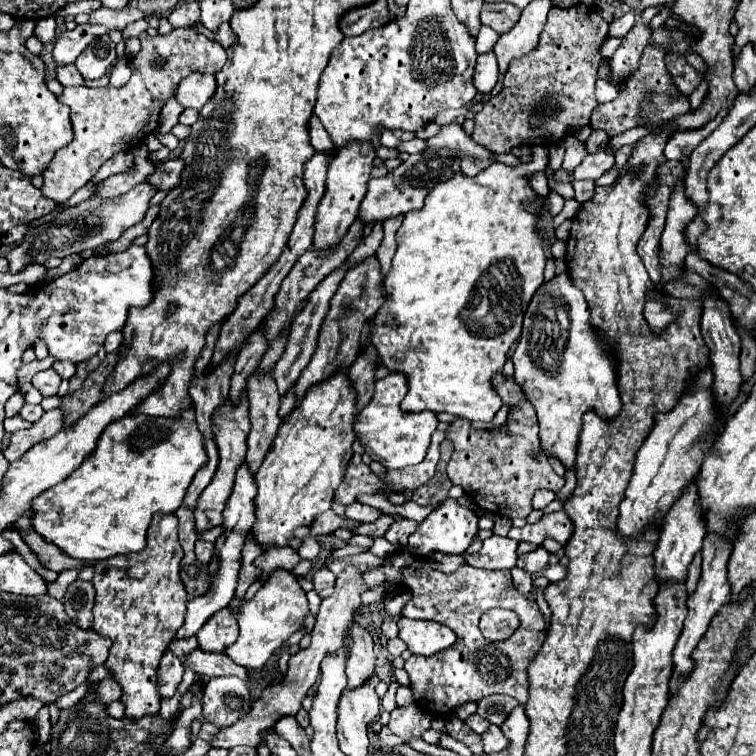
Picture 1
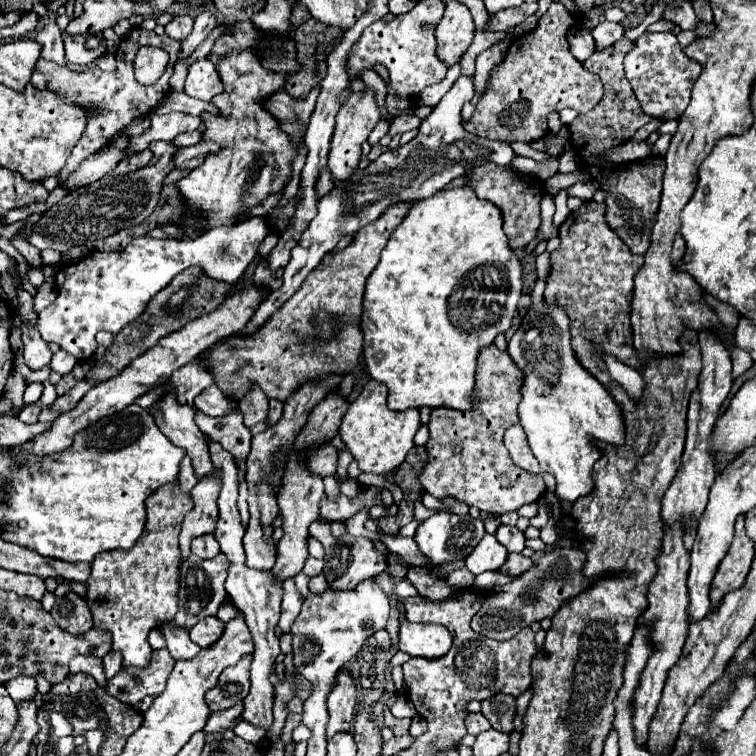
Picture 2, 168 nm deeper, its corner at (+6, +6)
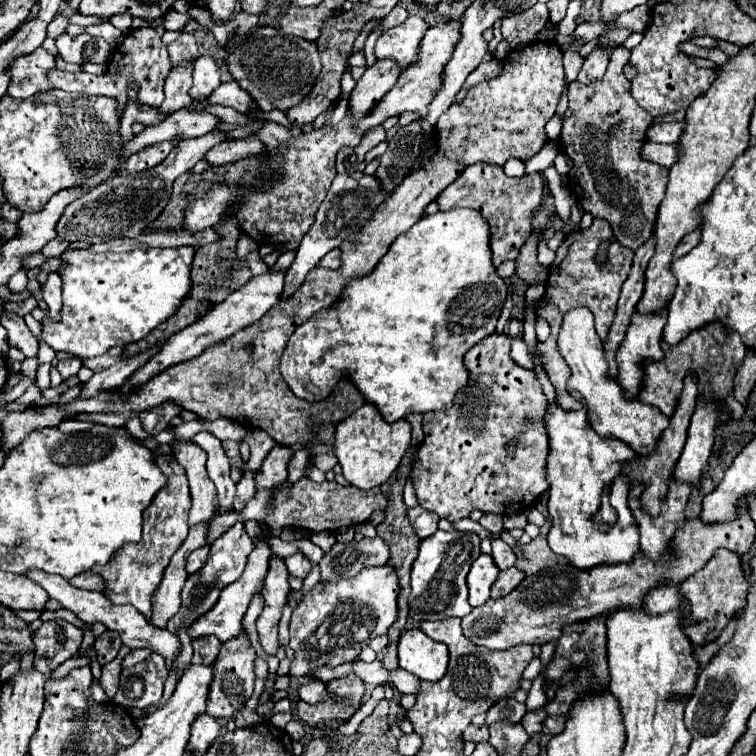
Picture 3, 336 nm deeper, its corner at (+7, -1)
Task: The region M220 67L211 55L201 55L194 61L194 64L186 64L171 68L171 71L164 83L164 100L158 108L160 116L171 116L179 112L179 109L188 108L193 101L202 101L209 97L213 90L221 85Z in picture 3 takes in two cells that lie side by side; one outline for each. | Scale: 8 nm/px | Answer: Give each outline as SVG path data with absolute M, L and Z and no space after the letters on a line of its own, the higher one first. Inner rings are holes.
M201 55L194 61L192 86L189 90L193 101L202 101L221 85L220 67L211 55Z
M186 64L171 68L164 83L164 100L158 108L160 116L171 116L179 109L188 108L193 103L189 90L192 86L192 70L194 64Z

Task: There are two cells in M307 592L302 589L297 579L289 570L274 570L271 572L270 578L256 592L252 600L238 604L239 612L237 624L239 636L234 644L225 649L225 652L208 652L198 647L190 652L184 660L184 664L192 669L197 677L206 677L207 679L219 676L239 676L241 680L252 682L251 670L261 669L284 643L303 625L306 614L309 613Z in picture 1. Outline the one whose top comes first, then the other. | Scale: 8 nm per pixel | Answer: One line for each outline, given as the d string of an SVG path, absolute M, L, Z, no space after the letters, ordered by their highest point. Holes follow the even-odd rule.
M274 570L270 578L256 592L252 600L238 604L237 624L239 636L234 644L225 649L224 654L246 670L261 669L284 643L303 625L309 613L307 592L289 570Z
M198 647L190 652L184 664L192 669L197 677L207 679L219 676L239 676L241 680L252 682L252 676L246 667L240 666L230 660L222 652L208 652Z

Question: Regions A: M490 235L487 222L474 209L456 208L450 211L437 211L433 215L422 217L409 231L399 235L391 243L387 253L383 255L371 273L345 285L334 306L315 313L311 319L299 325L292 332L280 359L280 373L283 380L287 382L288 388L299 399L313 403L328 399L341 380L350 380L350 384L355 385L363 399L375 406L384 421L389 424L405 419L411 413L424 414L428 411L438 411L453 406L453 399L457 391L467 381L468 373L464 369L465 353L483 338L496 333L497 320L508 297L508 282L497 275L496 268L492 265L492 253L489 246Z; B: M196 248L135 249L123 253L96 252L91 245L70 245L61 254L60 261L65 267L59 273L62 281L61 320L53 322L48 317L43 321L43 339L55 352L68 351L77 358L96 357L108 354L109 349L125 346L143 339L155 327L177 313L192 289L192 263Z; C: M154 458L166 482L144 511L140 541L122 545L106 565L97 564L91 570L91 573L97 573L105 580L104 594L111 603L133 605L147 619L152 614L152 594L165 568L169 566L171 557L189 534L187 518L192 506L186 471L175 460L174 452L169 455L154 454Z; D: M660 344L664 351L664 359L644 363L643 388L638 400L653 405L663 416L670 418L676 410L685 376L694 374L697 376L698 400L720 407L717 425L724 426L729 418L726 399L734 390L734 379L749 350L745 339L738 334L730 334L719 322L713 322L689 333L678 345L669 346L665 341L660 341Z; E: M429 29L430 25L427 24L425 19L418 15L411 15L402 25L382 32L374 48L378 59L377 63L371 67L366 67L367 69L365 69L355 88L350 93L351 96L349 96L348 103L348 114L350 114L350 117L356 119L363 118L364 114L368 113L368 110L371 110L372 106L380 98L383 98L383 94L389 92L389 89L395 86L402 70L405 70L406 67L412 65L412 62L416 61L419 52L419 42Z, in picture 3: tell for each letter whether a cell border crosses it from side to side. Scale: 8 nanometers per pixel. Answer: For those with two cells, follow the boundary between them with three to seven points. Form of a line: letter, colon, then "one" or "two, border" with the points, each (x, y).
A: one
B: one
C: one
D: one
E: two, border (378, 59), (392, 58), (402, 69)

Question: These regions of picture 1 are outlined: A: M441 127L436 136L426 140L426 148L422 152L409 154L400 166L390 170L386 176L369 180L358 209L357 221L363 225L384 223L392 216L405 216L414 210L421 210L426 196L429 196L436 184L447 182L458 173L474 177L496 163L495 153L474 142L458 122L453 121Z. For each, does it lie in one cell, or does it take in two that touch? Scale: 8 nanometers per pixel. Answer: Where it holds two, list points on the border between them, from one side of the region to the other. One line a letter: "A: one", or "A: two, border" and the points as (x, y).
A: one

